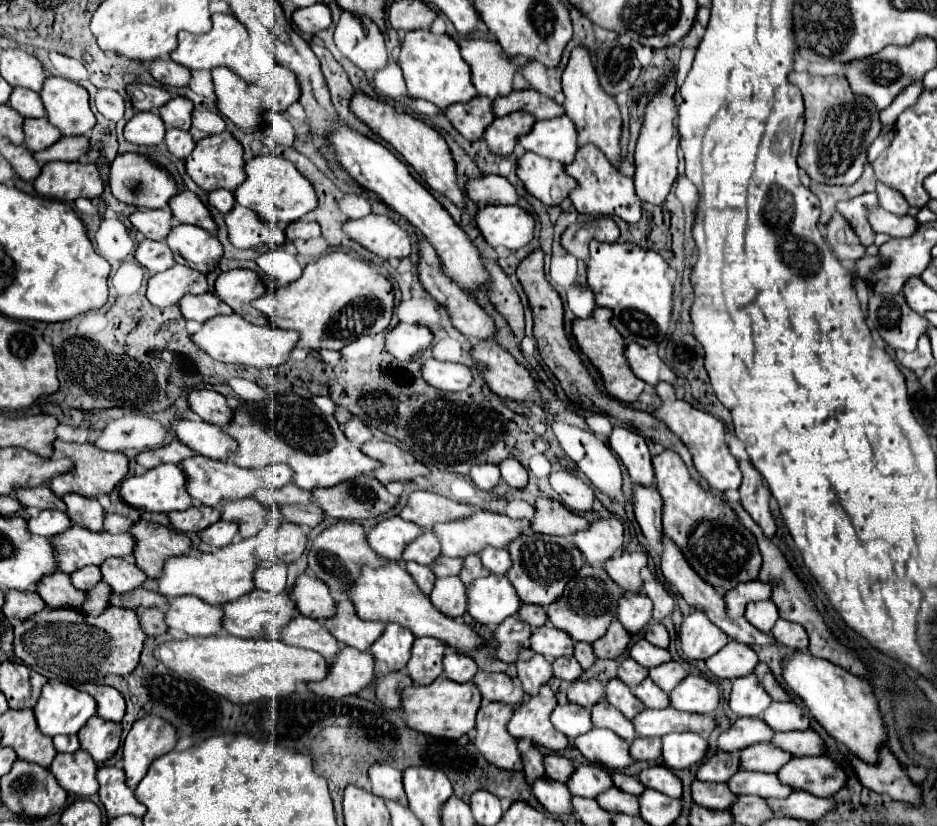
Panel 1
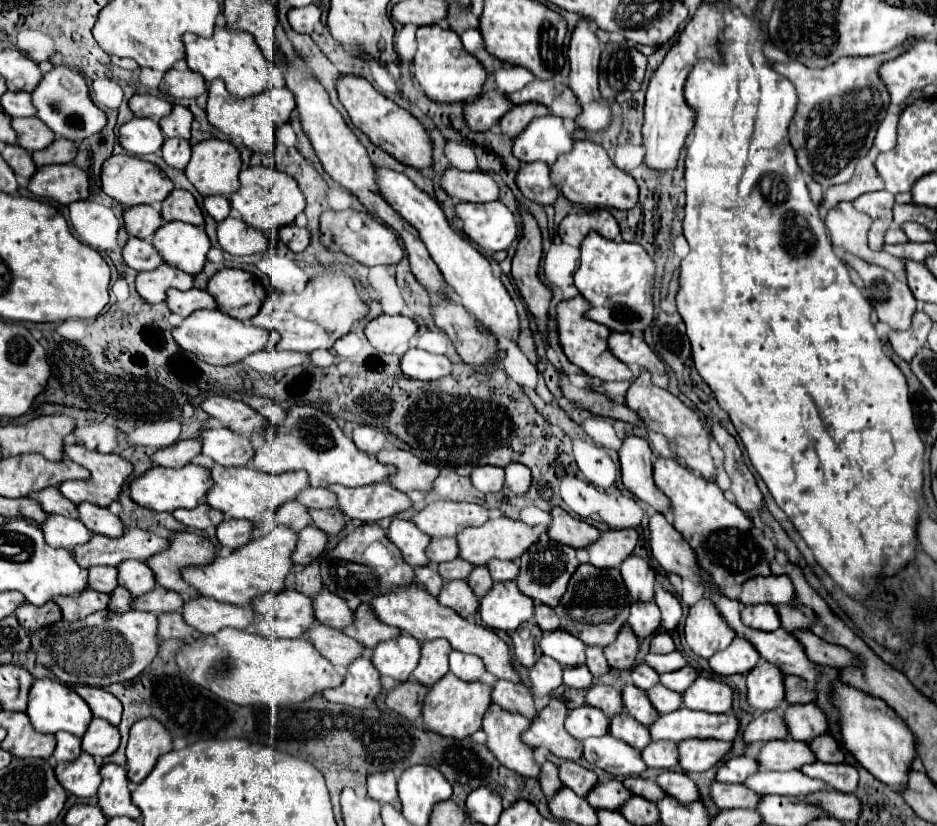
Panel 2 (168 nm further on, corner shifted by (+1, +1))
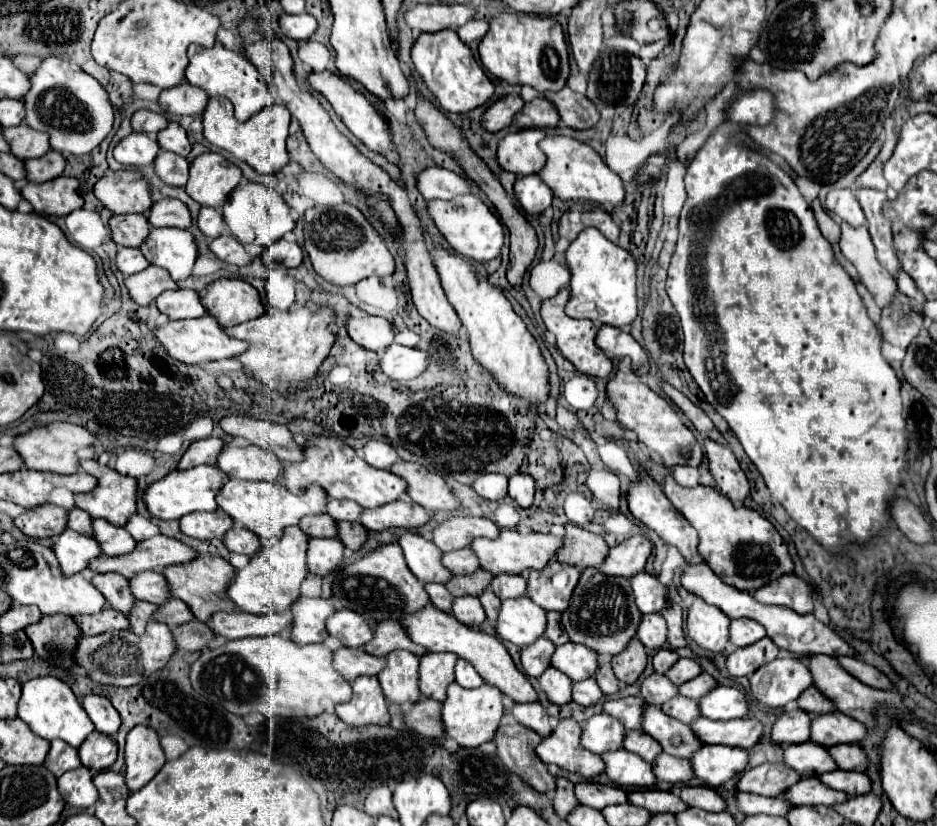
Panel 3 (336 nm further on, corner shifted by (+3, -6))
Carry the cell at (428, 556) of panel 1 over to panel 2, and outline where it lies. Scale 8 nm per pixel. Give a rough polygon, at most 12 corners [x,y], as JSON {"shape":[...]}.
{"shape":[[433,537],[427,547],[431,563],[455,559],[453,537]]}

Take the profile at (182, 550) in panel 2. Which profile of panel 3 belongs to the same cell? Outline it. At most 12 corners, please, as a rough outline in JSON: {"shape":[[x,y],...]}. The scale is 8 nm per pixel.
{"shape":[[219,556],[169,566],[171,594],[209,622],[233,612],[235,568]]}

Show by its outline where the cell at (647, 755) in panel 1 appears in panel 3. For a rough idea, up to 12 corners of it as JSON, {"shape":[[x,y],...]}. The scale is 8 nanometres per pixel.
{"shape":[[665,752],[653,762],[659,782],[687,784],[693,768],[687,758]]}

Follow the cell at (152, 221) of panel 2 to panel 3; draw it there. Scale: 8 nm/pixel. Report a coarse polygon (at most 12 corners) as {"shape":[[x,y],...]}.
{"shape":[[145,214],[111,216],[111,240],[141,246],[151,226]]}

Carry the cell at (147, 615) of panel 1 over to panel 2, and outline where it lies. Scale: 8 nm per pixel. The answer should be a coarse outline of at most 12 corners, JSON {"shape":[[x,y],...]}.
{"shape":[[179,613],[157,615],[157,637],[183,639],[193,635]]}

